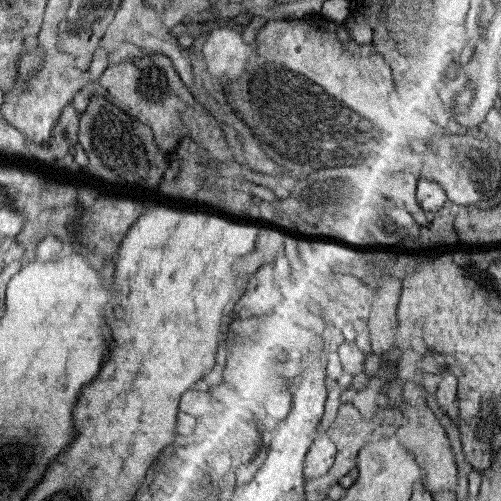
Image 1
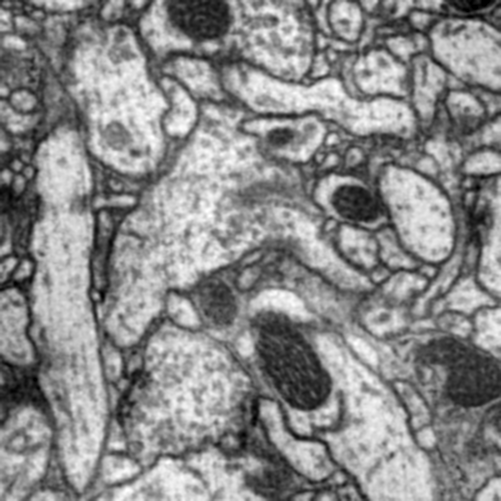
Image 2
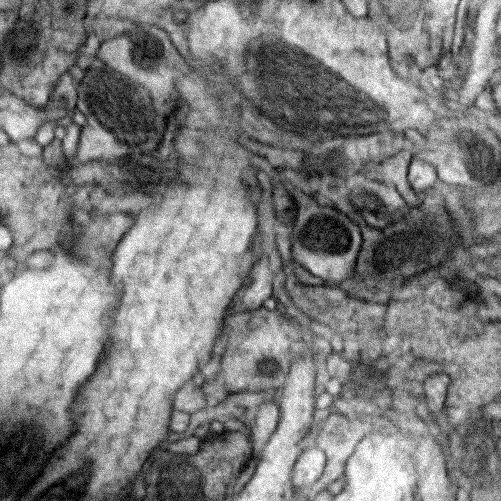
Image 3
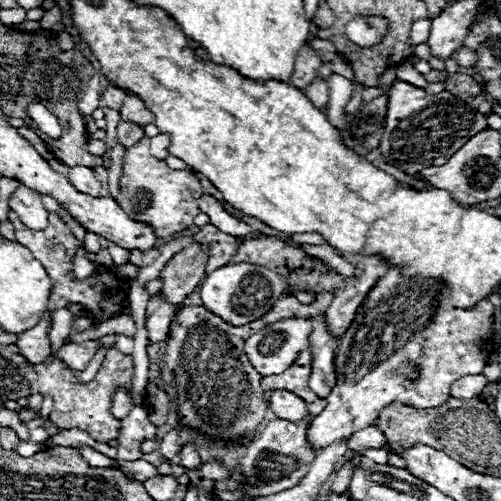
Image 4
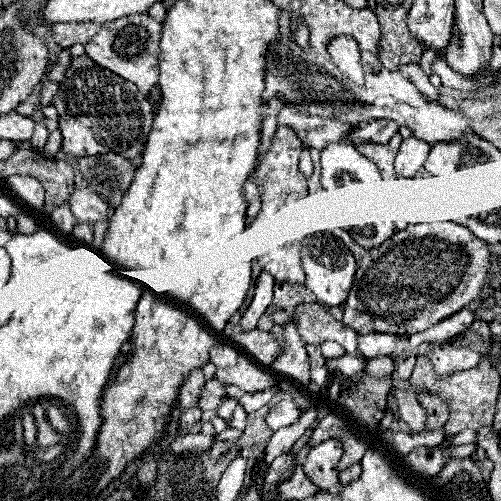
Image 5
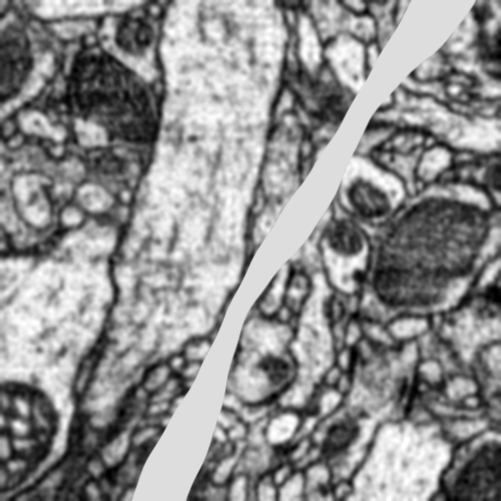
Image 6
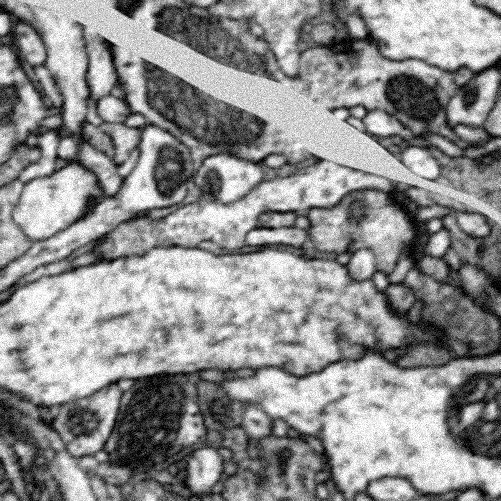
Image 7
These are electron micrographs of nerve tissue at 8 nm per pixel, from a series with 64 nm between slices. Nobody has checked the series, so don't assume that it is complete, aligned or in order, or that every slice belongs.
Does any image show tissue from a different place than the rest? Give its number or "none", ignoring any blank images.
2

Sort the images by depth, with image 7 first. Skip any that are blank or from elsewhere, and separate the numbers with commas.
7, 6, 5, 4, 3, 1

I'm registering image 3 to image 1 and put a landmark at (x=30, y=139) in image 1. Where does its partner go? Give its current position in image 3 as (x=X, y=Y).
(x=28, y=103)

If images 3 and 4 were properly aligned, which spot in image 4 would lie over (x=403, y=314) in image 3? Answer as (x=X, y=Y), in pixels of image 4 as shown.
(x=153, y=345)

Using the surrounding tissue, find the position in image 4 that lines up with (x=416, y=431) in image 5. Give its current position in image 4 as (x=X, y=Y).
(x=66, y=349)

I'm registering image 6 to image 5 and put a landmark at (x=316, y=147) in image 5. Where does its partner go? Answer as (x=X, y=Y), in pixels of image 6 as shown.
(x=313, y=152)

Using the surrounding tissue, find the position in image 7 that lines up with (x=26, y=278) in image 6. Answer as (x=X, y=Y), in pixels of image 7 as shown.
(x=347, y=449)

